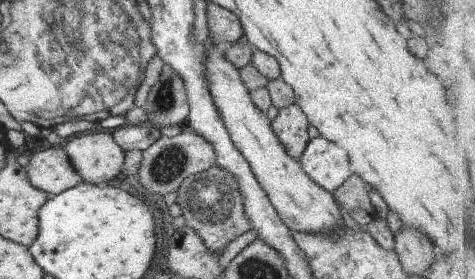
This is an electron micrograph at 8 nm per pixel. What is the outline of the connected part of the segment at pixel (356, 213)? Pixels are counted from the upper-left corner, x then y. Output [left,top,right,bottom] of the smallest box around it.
[333,174,375,227]

